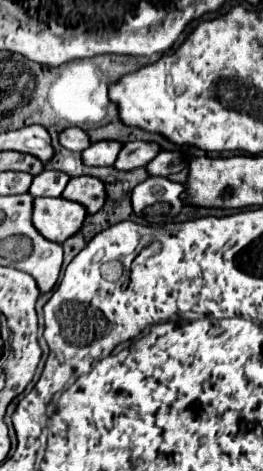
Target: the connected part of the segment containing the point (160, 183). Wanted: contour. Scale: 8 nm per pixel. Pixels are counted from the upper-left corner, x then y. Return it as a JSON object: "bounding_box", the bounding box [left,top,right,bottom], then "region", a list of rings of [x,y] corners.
{"bounding_box":[132,177,184,217],"region":[[[148,177],[136,189],[132,189],[132,211],[136,215],[142,215],[142,211],[154,203],[168,203],[170,205],[170,217],[176,217],[184,203],[180,201],[180,193],[184,191],[184,185],[174,183],[166,177]]]}

